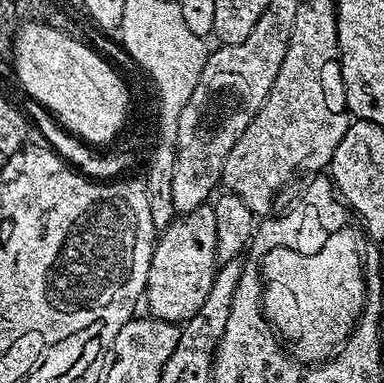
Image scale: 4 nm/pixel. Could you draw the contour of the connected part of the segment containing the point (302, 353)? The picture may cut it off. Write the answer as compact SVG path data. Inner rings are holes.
M345 226L336 233L330 233L326 244L316 253L300 254L290 249L272 249L260 261L260 279L264 285L264 317L286 345L291 359L301 364L320 366L324 361L331 360L348 341L348 336L356 329L356 323L364 313L364 300L368 295L364 285L362 247L350 229Z

